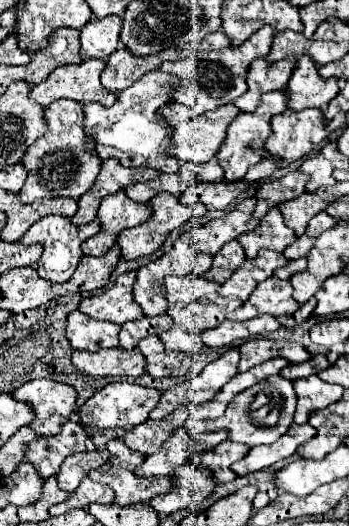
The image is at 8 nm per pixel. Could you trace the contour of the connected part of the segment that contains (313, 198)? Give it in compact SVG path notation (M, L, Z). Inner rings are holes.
M304 193L294 201L284 201L282 205L278 205L278 209L284 217L284 223L300 237L308 221L326 209L326 201L318 193Z

